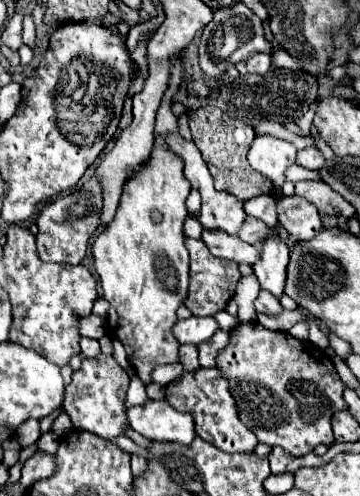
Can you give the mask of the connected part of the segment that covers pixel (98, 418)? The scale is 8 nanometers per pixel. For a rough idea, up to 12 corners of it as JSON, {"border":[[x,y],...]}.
{"border":[[112,356],[84,360],[66,386],[78,430],[130,430],[128,374]]}

